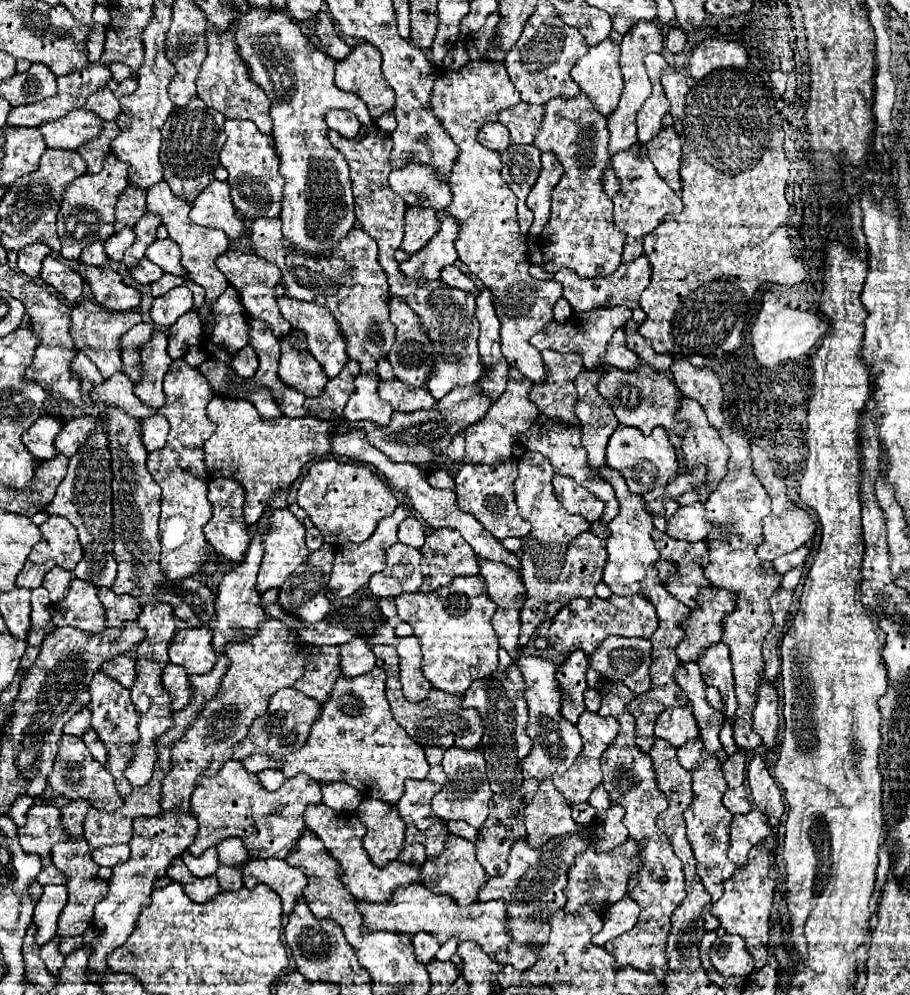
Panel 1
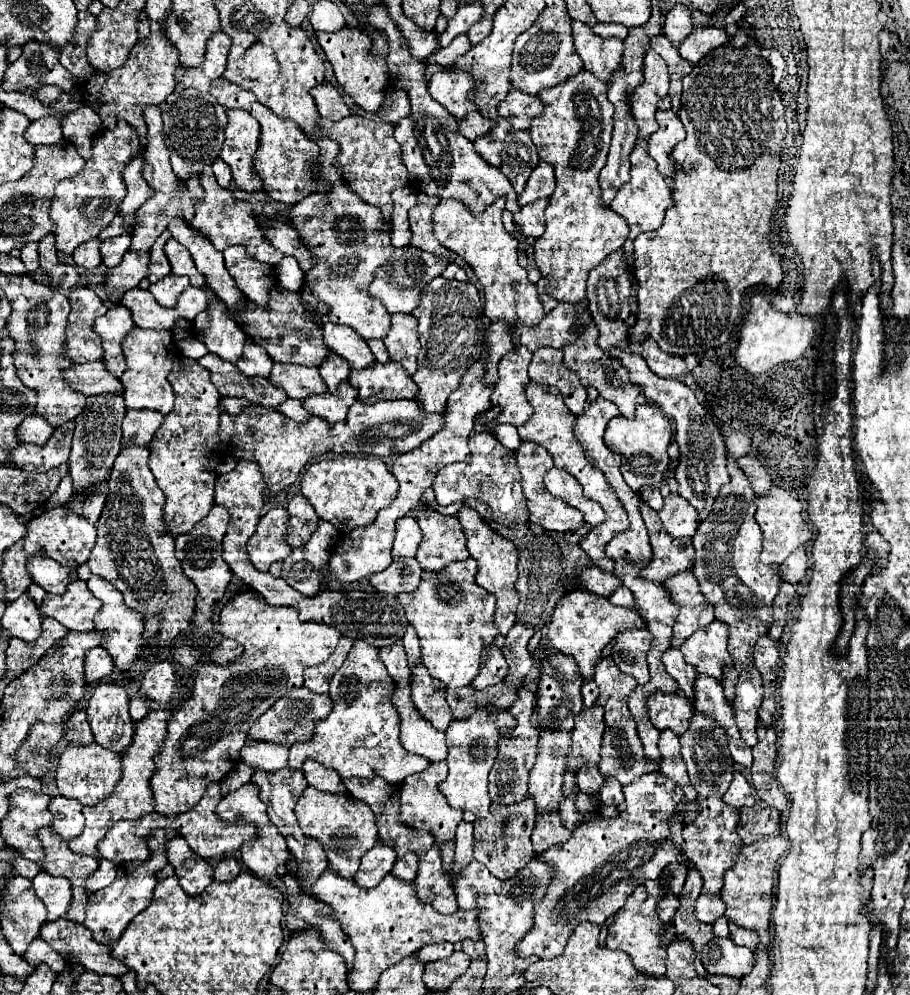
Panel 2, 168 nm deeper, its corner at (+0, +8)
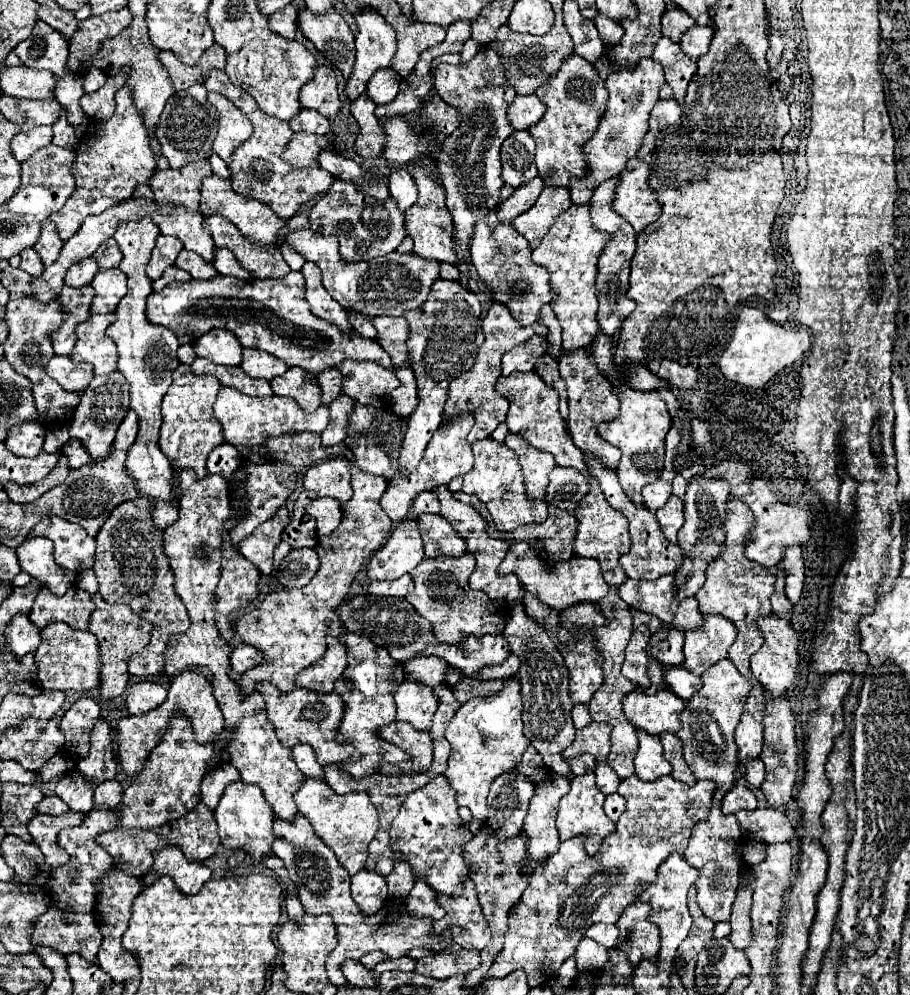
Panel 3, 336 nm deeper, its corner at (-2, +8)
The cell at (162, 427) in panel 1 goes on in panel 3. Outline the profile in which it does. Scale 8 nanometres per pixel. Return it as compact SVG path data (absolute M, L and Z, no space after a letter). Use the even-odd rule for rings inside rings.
M129 412L125 416L125 420L119 424L119 430L115 434L115 440L113 440L113 448L117 450L129 450L137 438L137 432L139 432L139 420L137 420L137 414L135 412Z

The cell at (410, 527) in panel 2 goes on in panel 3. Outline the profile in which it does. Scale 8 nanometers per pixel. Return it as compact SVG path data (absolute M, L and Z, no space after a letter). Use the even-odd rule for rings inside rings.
M403 520L369 560L367 576L371 580L397 580L411 572L423 558L417 520Z

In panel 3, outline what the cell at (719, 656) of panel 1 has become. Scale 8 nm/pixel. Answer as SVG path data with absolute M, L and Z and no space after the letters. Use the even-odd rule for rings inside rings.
M703 614L701 628L685 632L683 668L701 676L707 668L727 658L729 646L735 642L737 628L723 616Z

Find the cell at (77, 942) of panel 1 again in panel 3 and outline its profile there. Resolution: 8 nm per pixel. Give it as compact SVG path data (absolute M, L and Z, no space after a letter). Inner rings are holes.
M49 908L43 916L33 920L33 932L31 932L29 940L31 940L33 948L35 946L49 946L63 956L77 952L85 960L95 962L97 950L101 946L101 932L99 932L99 926L97 926L93 914L75 914L75 912L63 912L57 908Z

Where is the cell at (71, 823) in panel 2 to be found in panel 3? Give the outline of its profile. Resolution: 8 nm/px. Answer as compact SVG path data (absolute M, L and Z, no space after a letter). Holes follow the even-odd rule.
M47 796L41 800L41 804L37 804L37 812L49 814L49 816L59 816L59 814L69 812L69 808L57 796Z

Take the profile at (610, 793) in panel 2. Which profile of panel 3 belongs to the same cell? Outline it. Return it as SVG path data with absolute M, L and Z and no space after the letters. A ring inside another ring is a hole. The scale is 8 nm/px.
M597 762L595 776L597 776L597 788L603 794L615 794L617 792L617 788L621 784L621 778L613 772L613 768L609 768L607 762Z

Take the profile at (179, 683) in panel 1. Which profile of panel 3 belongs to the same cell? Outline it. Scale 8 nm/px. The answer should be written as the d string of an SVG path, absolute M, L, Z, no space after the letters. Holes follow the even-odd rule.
M135 682L125 698L127 712L133 714L147 714L149 710L157 708L167 696L167 690L157 682Z

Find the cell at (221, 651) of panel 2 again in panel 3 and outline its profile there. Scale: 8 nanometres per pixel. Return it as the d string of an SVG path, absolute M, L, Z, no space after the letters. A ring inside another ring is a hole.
M241 644L231 654L231 668L235 672L245 672L257 664L265 664L265 660L267 658L265 658L265 654L261 654L261 650L247 646L247 644Z

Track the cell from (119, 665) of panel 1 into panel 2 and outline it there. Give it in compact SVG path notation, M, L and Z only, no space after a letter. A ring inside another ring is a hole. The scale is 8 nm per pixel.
M97 646L97 648L91 648L87 652L87 656L85 656L85 680L87 680L87 684L99 682L99 680L111 676L113 670L115 670L115 664L105 648Z

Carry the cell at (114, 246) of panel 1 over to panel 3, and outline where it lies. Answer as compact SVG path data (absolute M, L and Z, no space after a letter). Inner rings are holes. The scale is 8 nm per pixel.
M109 238L97 248L93 258L99 264L99 268L115 268L121 262L121 250L119 250L117 242L113 238Z

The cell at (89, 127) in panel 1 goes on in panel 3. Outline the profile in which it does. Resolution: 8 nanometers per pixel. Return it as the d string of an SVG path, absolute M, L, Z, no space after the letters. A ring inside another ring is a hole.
M37 126L29 132L17 132L11 140L11 148L13 148L13 156L19 162L27 162L33 152L37 152L39 148L47 146L53 138L51 126Z

